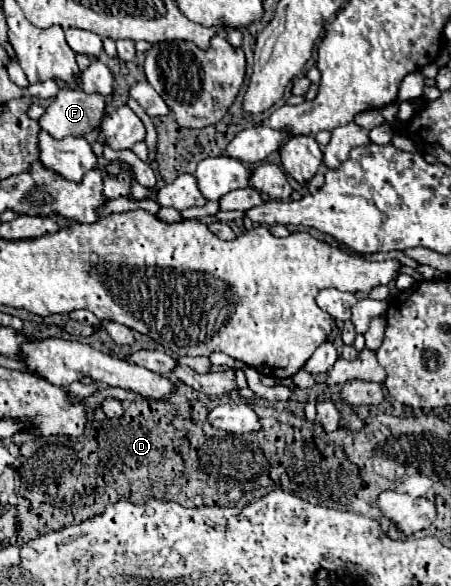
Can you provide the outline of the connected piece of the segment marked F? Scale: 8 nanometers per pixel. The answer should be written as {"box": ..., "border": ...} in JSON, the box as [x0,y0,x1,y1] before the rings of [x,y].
{"box":[37,88,105,140],"border":[[[63,88],[37,120],[39,128],[61,140],[65,136],[85,136],[95,130],[105,114],[105,98],[79,88]]]}

